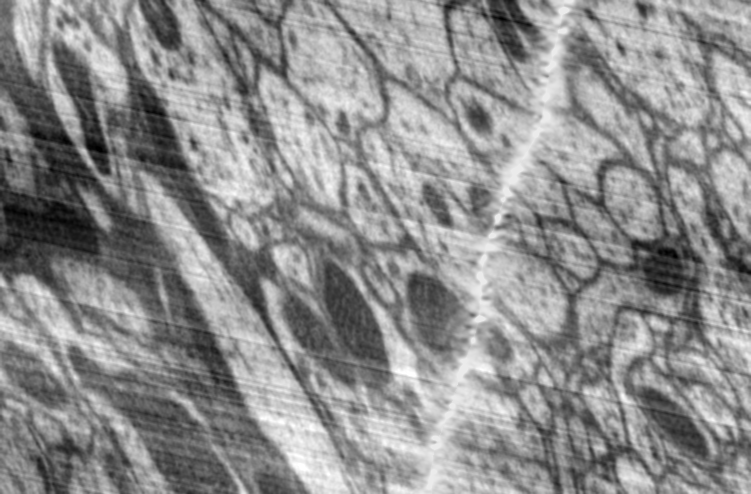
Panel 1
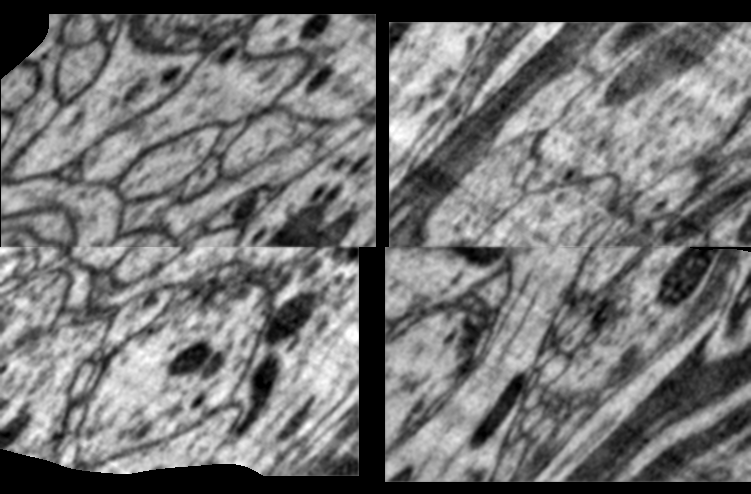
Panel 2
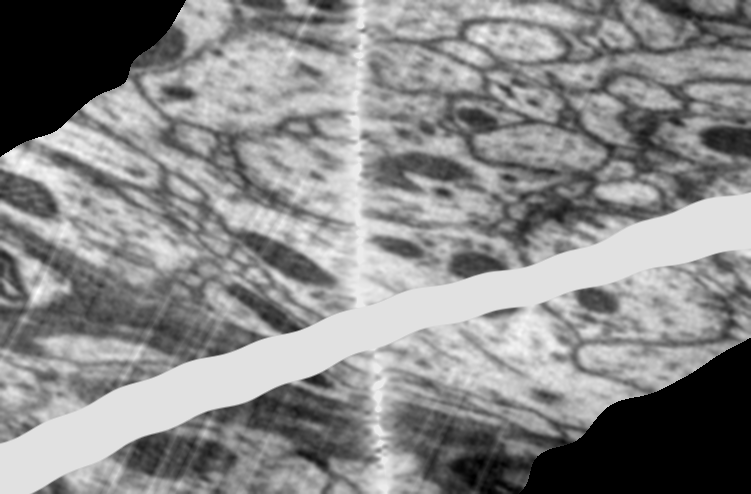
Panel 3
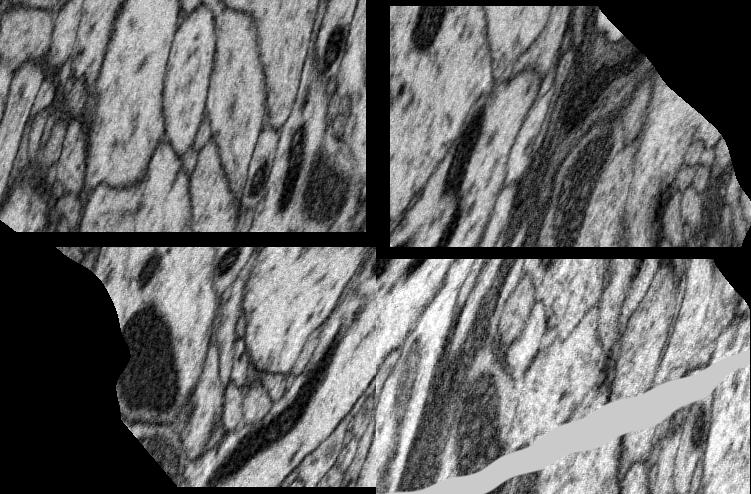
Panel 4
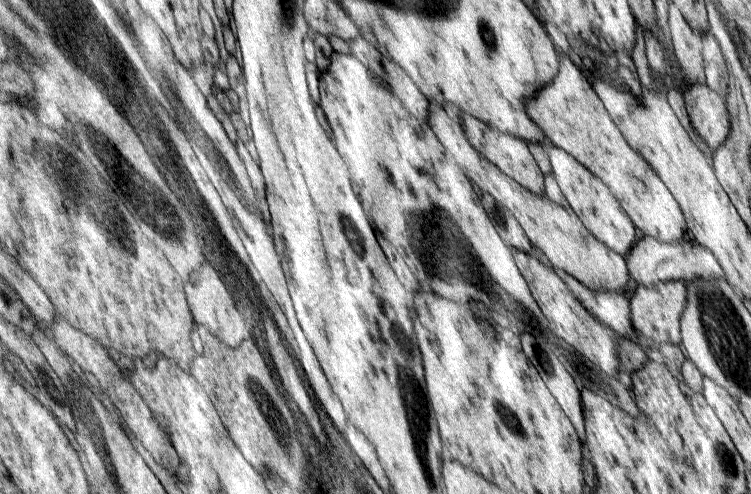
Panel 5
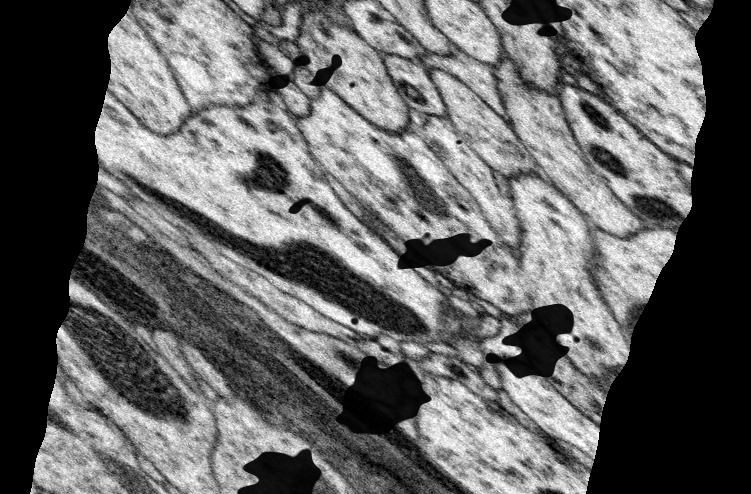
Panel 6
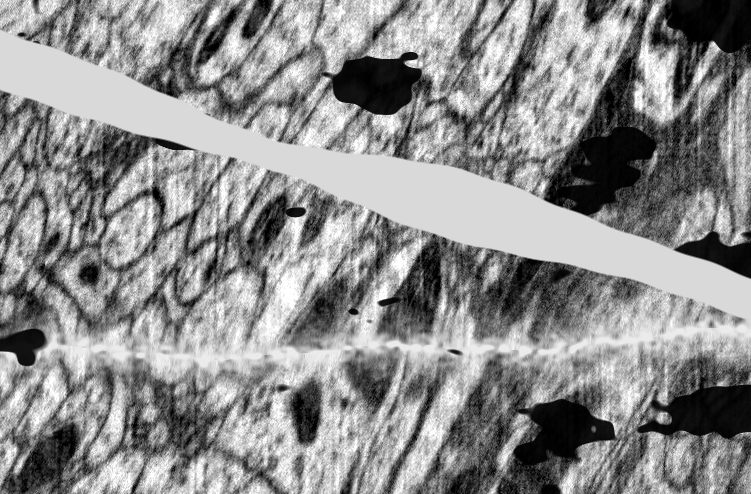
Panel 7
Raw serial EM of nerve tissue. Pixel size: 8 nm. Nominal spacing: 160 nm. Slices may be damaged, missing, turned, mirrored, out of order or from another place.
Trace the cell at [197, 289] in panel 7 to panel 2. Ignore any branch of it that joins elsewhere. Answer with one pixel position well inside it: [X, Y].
[241, 212]

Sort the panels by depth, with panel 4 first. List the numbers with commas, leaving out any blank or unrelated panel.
4, 5, 2, 3, 6, 7, 1

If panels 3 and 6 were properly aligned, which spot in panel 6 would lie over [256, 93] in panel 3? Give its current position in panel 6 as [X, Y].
[566, 269]

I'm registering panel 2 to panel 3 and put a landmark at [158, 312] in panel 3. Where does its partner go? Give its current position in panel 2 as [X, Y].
[604, 449]

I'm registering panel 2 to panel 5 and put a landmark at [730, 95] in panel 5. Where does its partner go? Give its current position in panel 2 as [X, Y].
[73, 20]

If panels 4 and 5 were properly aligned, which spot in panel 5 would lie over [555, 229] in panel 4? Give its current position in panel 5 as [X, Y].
[263, 383]

